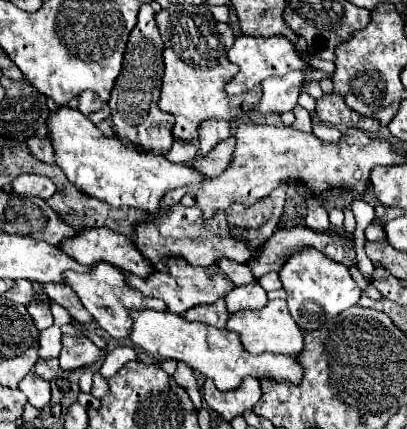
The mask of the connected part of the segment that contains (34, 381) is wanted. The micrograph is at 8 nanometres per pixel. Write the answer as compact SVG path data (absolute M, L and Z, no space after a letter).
M30 372L22 382L20 382L20 390L26 394L28 402L36 408L44 408L50 400L50 384L46 380L42 380L40 376L36 376L34 372Z

